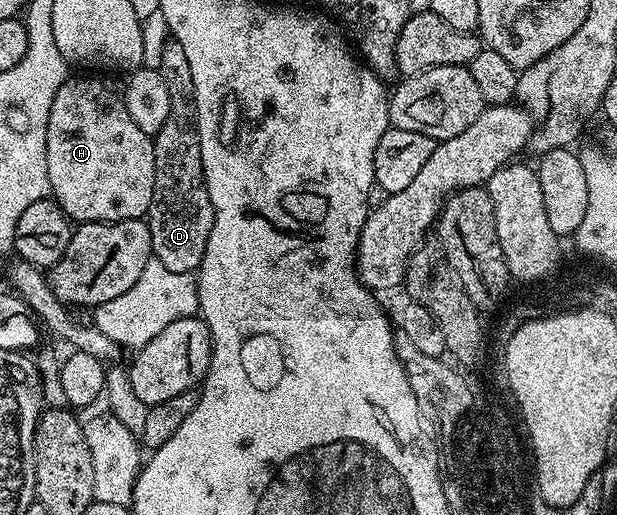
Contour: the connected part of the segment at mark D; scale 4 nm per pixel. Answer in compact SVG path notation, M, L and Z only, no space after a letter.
M168 39L161 47L158 68L170 91L170 115L154 135L154 195L146 220L150 227L155 260L170 271L179 274L192 273L199 268L205 255L208 236L216 218L202 171L202 151L196 126L194 79L190 76L186 51L182 51L175 39Z

